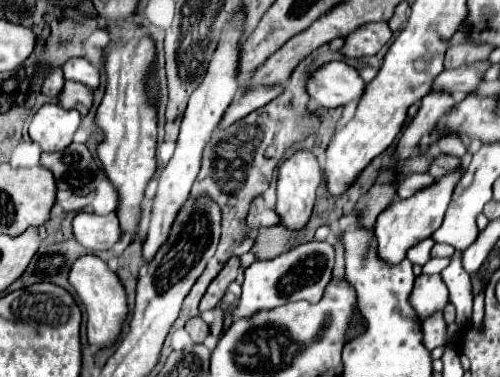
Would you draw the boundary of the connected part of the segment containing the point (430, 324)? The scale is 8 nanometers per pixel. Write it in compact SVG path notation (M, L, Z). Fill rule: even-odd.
M442 311L434 313L432 317L428 317L424 323L422 323L422 335L424 335L424 347L428 351L440 347L446 343L446 323L442 319Z

